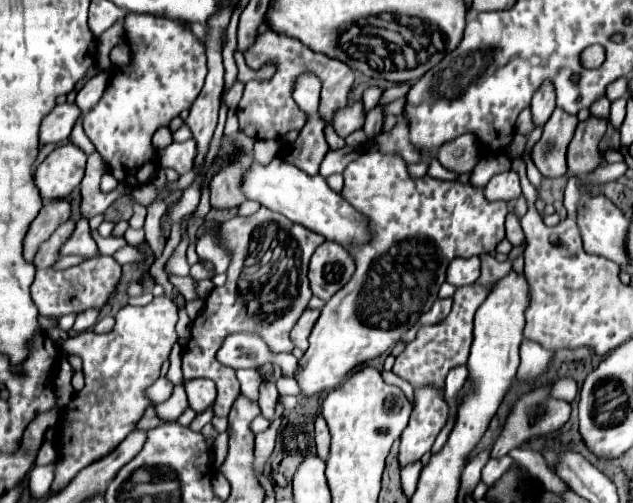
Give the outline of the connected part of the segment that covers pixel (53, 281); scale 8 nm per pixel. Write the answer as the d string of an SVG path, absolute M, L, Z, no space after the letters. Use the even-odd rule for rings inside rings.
M68 220L64 222L54 234L50 240L46 240L36 258L34 258L34 264L36 264L36 280L30 288L32 292L32 300L38 308L38 312L42 316L54 316L54 318L60 318L64 314L70 314L70 312L82 312L86 308L102 308L106 304L106 298L110 296L110 292L116 288L118 280L120 280L120 264L112 258L112 256L98 256L94 260L86 260L78 266L72 266L68 270L52 270L52 264L58 260L58 250L60 246L66 242L66 238L69 238L74 231L76 223L74 220Z

